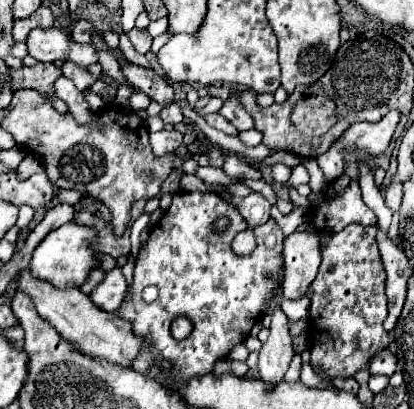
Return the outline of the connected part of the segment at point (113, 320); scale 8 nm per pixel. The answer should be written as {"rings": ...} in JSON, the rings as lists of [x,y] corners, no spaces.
{"rings":[[[23,271],[21,279],[19,279],[19,291],[25,291],[39,315],[49,321],[57,333],[75,345],[77,351],[81,351],[85,357],[91,359],[105,359],[111,365],[117,367],[125,367],[131,369],[133,361],[137,359],[141,347],[143,347],[143,337],[137,337],[133,333],[133,327],[127,319],[121,319],[115,313],[107,313],[103,309],[99,309],[81,289],[65,289],[65,291],[57,291],[55,287],[49,287],[49,283],[37,283],[35,279],[29,279],[29,273]]]}

